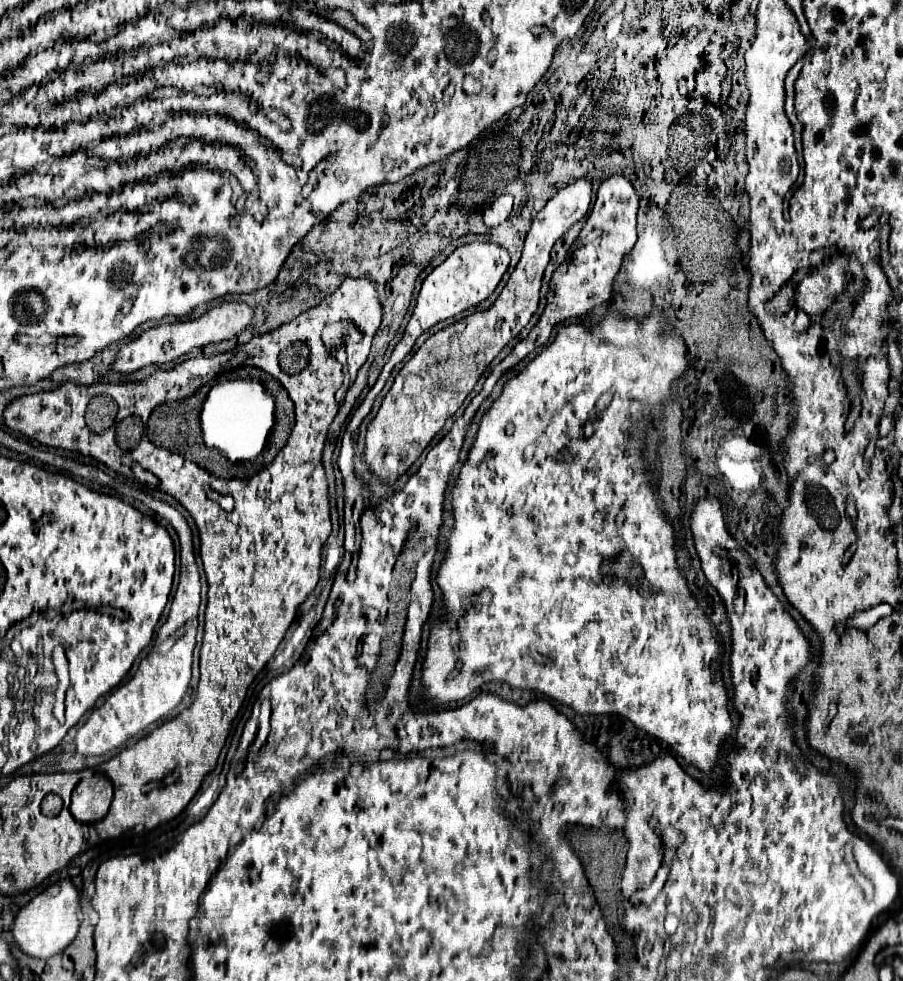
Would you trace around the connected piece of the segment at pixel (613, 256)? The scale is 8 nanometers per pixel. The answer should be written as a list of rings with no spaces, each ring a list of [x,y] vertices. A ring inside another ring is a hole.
[[[613,174],[613,176],[609,176],[607,180],[601,182],[601,186],[597,190],[595,204],[593,204],[593,208],[591,208],[591,212],[587,216],[587,222],[581,228],[579,238],[571,246],[571,256],[569,256],[567,262],[563,262],[567,266],[561,268],[561,270],[557,270],[557,274],[553,276],[553,298],[549,298],[545,314],[539,318],[539,322],[535,324],[535,328],[531,330],[531,334],[525,340],[517,342],[515,348],[513,348],[513,352],[503,362],[499,362],[493,368],[493,372],[487,377],[482,390],[472,399],[462,415],[467,416],[469,414],[469,426],[475,412],[478,411],[483,401],[491,394],[497,380],[503,376],[503,372],[507,372],[509,368],[517,365],[517,362],[523,360],[533,348],[543,346],[549,340],[551,328],[555,324],[571,318],[571,314],[573,314],[573,318],[575,316],[587,318],[591,314],[591,310],[595,310],[597,306],[601,306],[601,304],[605,304],[605,302],[611,300],[611,296],[613,296],[613,280],[615,280],[615,276],[617,276],[617,272],[621,268],[621,260],[623,260],[623,256],[627,252],[633,250],[633,246],[637,242],[637,232],[635,232],[635,214],[637,214],[637,208],[639,208],[637,192],[635,192],[633,184],[623,174]],[[565,272],[575,274],[575,276],[569,278],[569,276],[565,276]]]

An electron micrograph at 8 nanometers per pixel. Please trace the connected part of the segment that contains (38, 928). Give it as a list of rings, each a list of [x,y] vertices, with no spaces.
[[[69,880],[55,882],[45,892],[37,894],[27,906],[19,910],[19,914],[13,920],[11,934],[15,938],[15,944],[29,956],[35,958],[51,958],[59,952],[63,952],[79,930],[79,892]]]

